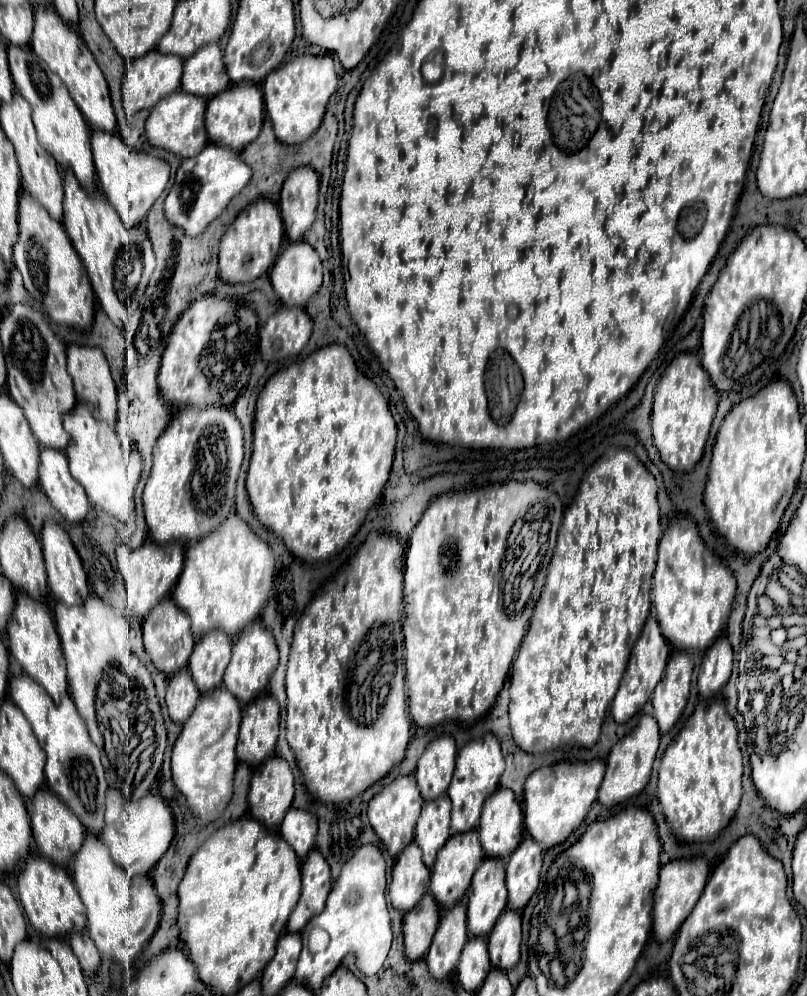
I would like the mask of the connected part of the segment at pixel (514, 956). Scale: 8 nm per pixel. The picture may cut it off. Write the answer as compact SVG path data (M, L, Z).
M512 908L504 910L504 916L496 922L496 928L488 934L488 952L494 968L510 970L520 960L520 944L522 944L522 918L520 912L512 912Z

